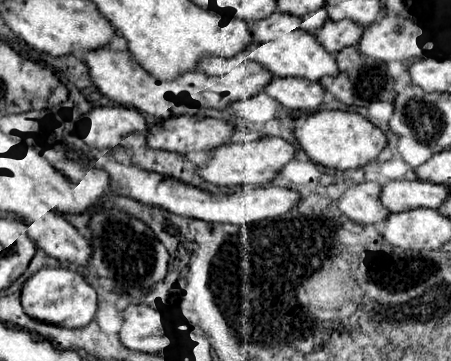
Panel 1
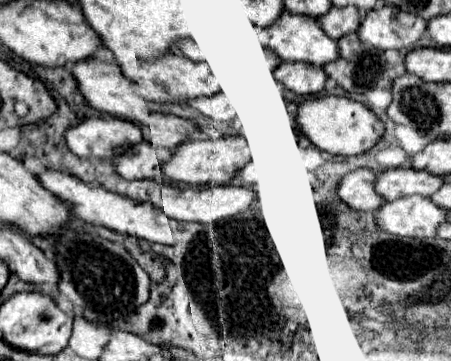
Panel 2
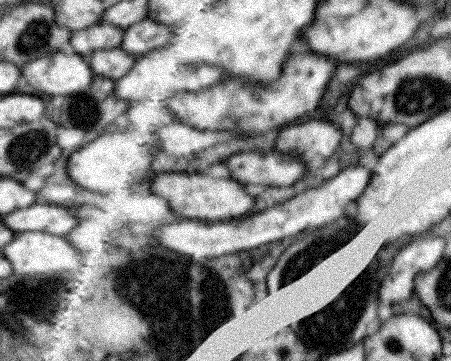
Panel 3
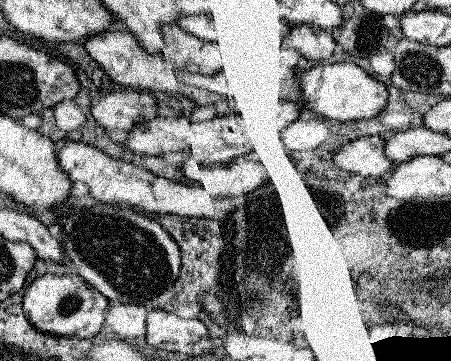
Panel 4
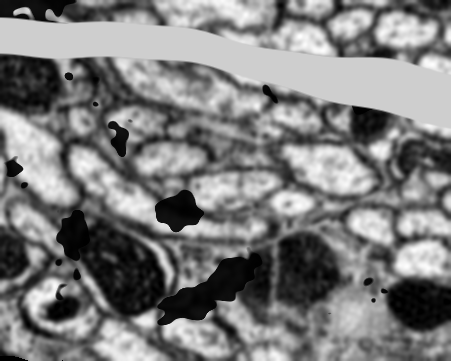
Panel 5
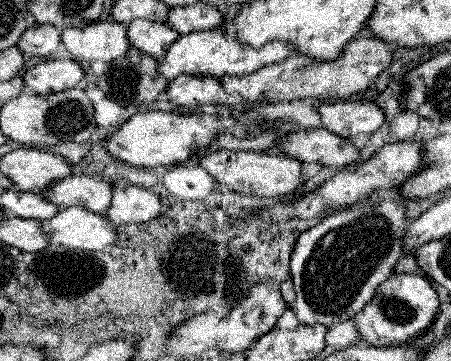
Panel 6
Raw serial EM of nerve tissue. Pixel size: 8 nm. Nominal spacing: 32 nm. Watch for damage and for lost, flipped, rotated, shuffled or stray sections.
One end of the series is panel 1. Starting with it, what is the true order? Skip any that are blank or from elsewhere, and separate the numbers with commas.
1, 2, 3, 4, 5, 6

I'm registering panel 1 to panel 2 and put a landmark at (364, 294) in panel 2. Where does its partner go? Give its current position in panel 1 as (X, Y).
(357, 308)

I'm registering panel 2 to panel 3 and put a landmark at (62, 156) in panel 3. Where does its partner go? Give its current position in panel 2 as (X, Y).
(382, 117)

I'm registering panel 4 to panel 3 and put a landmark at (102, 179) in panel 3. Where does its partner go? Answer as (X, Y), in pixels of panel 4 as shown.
(360, 110)

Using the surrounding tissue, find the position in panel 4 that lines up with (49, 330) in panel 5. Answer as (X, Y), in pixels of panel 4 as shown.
(58, 331)

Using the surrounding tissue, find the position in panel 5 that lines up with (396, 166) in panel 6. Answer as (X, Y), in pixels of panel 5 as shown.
(83, 169)

